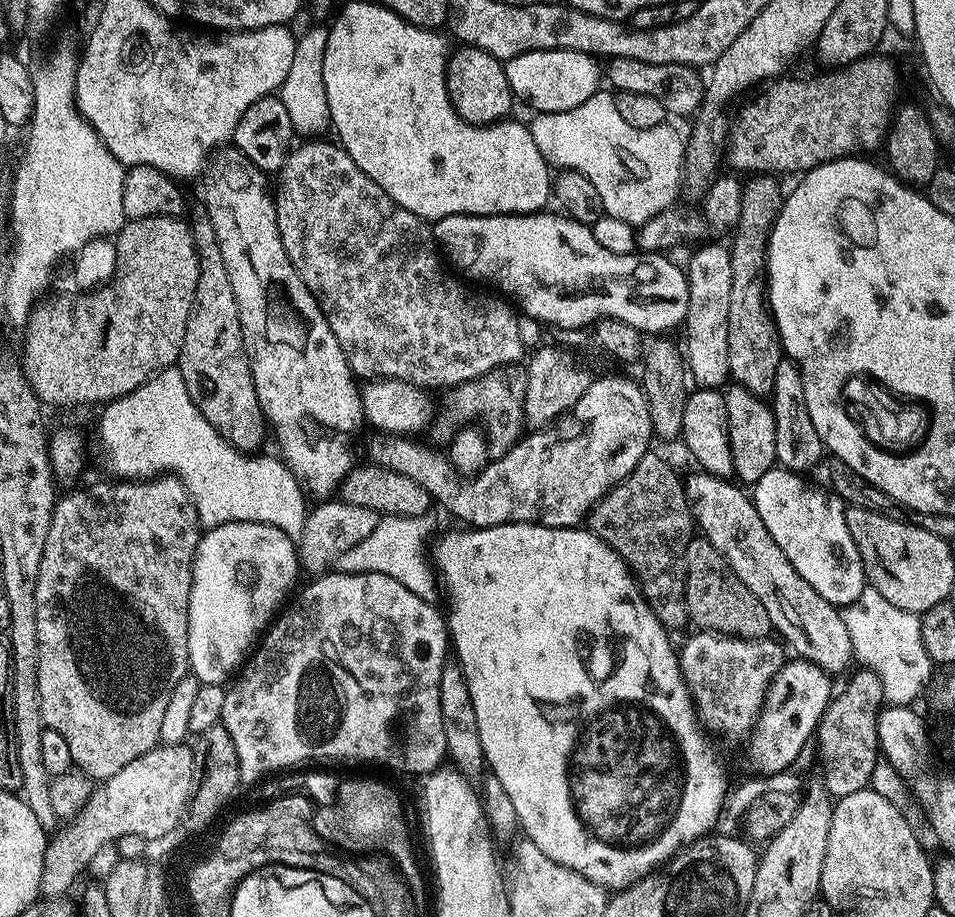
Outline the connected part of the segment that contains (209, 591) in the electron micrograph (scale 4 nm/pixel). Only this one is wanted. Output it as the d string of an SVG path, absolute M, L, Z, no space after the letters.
M239 520L207 529L201 535L196 547L196 557L192 560L186 633L188 668L201 684L224 684L247 661L258 637L271 625L282 605L289 599L288 591L296 580L296 568L298 569L297 545L293 537L278 530L278 526L270 526L257 520Z

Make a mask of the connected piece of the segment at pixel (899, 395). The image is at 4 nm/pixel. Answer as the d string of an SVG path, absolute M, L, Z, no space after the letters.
M848 372L843 380L835 402L840 404L840 412L848 416L848 424L864 436L871 448L884 452L884 456L900 456L900 460L924 452L924 444L932 440L932 428L936 428L936 408L932 408L932 400L920 400L916 392L900 392L900 388L884 384L884 380L872 376L872 372Z

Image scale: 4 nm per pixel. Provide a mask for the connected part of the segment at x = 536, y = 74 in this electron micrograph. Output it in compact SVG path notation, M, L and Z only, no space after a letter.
M527 51L505 61L504 72L513 95L529 102L537 113L564 113L599 91L602 72L595 57L580 51Z

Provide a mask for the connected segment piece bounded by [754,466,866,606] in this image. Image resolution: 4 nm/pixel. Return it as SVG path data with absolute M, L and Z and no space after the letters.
M773 466L754 484L756 509L762 522L766 524L766 529L770 530L770 538L774 538L782 554L790 558L790 566L794 566L794 570L798 570L798 574L802 574L802 578L806 578L806 582L810 582L810 586L814 586L814 590L818 590L818 594L826 598L826 602L837 606L847 606L854 602L854 598L858 598L858 594L862 594L866 586L866 577L862 558L858 554L858 546L854 538L850 538L850 530L846 526L844 517L846 505L831 491L823 492L822 489L807 484L804 479L803 475L790 472L786 468Z

